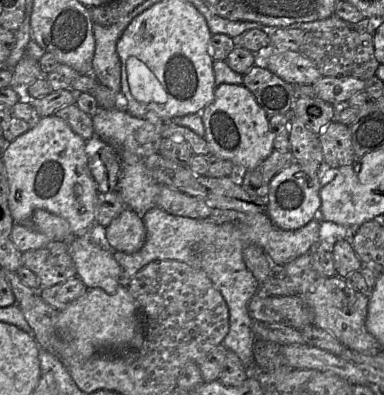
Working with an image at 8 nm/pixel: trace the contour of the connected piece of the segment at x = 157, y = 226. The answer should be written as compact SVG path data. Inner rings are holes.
M155 206L143 216L146 229L144 245L134 253L115 251L114 258L129 282L134 275L152 261L172 259L202 269L223 296L229 312L229 330L222 343L227 350L238 355L246 376L257 378L258 368L253 360L255 336L251 326L253 319L248 312L248 303L258 292L258 282L248 270L243 259L243 249L255 244L261 246L272 265L273 273L284 270L284 265L300 255L310 252L320 242L321 221L312 219L295 230L284 230L276 226L266 212L242 213L237 218L222 224L207 219L173 215Z

